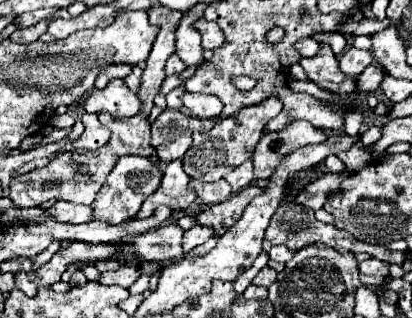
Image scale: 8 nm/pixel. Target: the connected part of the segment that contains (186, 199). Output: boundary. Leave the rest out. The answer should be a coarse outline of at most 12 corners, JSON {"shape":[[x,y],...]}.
{"shape":[[182,161],[164,167],[162,185],[142,203],[136,219],[166,205],[186,211],[196,195]]}

